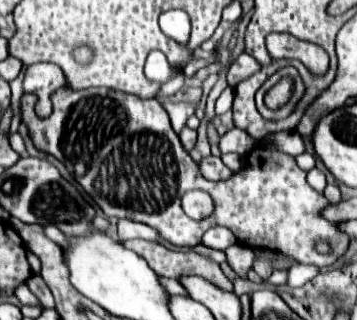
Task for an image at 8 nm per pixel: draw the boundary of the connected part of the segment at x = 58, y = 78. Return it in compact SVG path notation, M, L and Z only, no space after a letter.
M32 64L24 72L24 92L32 92L41 99L41 118L52 113L50 94L66 86L66 76L56 64Z

